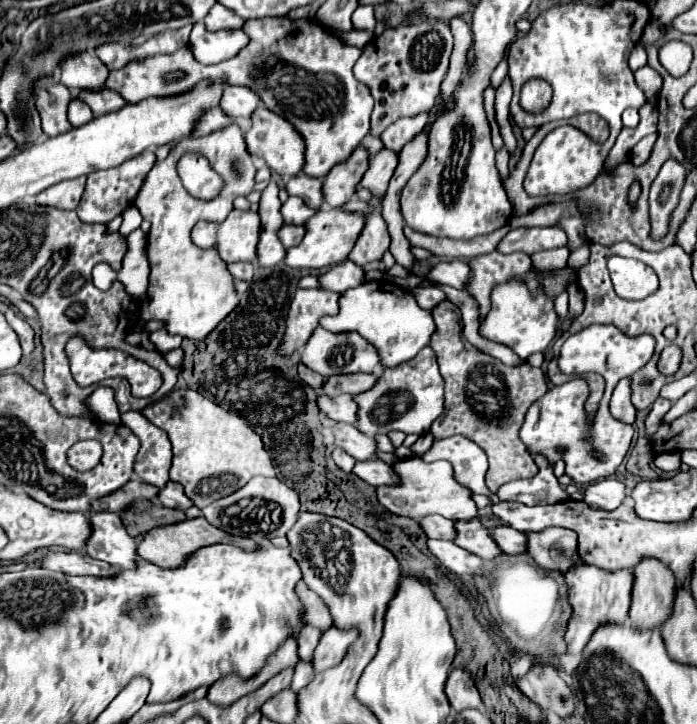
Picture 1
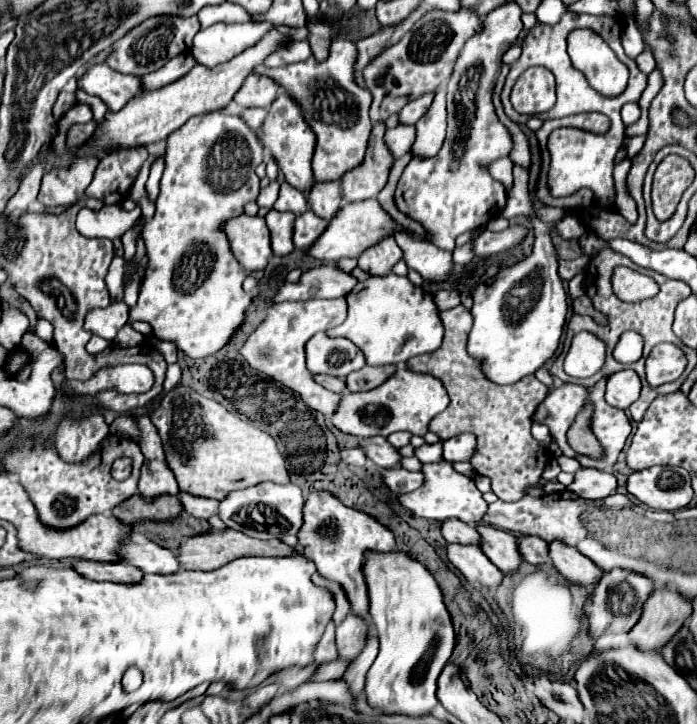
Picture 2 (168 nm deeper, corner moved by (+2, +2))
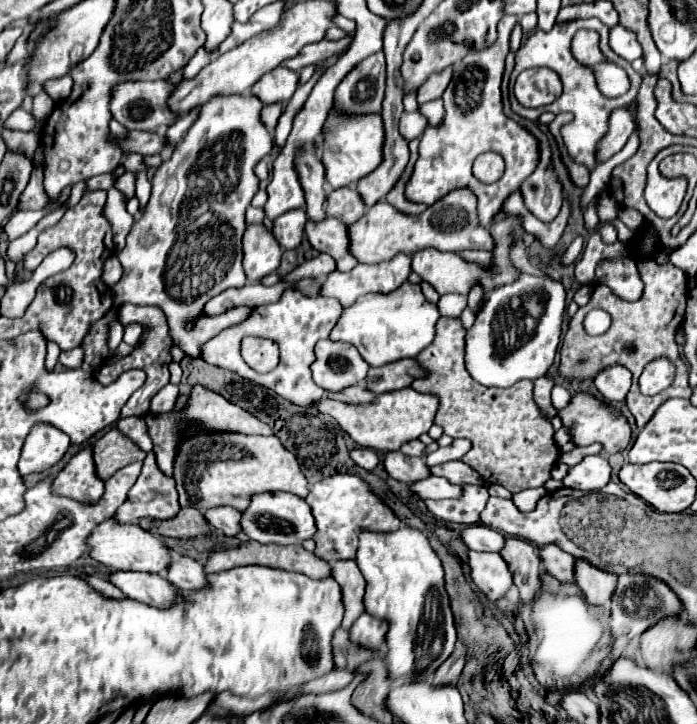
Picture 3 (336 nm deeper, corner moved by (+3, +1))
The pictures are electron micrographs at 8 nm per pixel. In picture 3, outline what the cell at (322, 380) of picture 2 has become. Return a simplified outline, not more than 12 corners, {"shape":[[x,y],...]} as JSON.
{"shape":[[352,386],[330,398],[362,404],[376,398],[366,386]]}

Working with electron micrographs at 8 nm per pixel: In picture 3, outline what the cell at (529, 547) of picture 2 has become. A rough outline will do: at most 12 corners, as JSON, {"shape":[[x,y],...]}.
{"shape":[[558,546],[540,554],[548,574],[560,582],[574,582],[574,556]]}

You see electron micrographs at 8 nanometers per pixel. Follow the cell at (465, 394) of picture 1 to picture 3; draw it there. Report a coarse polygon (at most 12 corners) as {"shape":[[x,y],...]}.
{"shape":[[440,318],[412,388],[462,460],[512,494],[542,486],[560,452],[532,380],[474,382],[460,320]]}

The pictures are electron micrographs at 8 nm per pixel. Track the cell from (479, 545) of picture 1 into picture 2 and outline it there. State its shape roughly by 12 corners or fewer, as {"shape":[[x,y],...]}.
{"shape":[[477,525],[481,551],[503,573],[523,561],[517,537],[489,525]]}

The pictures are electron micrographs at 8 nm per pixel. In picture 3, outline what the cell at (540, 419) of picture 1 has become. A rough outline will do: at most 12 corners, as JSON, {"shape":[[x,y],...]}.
{"shape":[[584,392],[558,414],[576,446],[602,442],[610,454],[630,426],[608,402]]}

